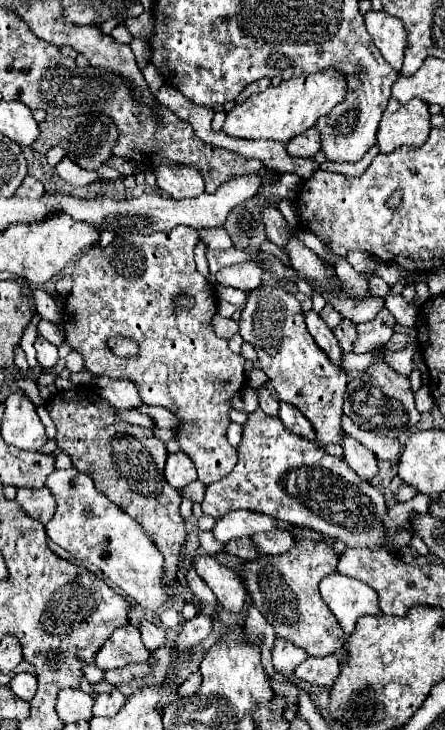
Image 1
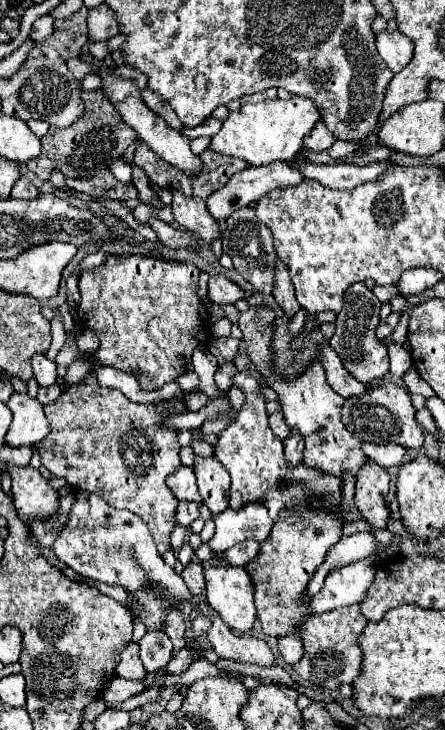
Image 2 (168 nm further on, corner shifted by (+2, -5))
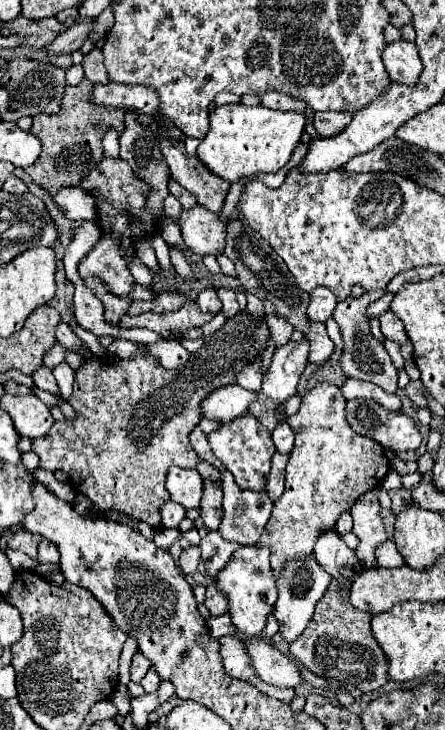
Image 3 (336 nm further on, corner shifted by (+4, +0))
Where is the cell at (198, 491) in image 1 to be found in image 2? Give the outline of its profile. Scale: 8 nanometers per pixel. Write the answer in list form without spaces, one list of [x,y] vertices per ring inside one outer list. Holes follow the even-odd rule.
[[[190,501],[178,503],[176,515],[174,515],[176,525],[180,525],[180,527],[190,527],[190,523],[198,517],[198,507],[200,507],[198,503],[190,503]]]

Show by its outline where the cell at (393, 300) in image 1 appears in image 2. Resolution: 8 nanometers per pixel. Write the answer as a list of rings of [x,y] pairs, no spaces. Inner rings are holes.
[[[388,345],[388,353],[390,353],[390,375],[402,377],[412,367],[410,353],[402,345]]]

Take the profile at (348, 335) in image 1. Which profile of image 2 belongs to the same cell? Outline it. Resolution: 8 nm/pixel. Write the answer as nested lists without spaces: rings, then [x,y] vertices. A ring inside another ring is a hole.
[[[356,283],[344,293],[344,307],[336,319],[336,331],[330,339],[330,347],[340,355],[344,367],[362,383],[376,383],[388,373],[388,351],[382,341],[376,339],[378,315],[382,303],[364,285]]]

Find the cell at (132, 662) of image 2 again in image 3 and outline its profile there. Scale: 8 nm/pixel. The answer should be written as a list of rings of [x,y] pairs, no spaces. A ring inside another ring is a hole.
[[[138,650],[132,656],[132,664],[130,664],[130,678],[132,678],[132,682],[140,682],[144,678],[144,674],[148,672],[148,666],[150,666],[150,660]]]

